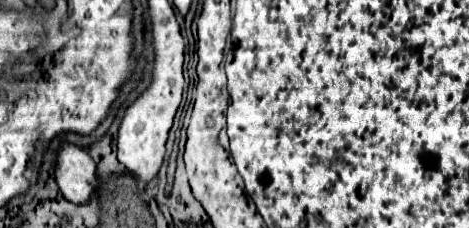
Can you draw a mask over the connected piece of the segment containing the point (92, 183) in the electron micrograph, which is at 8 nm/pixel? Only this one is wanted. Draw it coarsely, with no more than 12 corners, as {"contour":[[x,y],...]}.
{"contour":[[65,143],[55,179],[67,201],[87,205],[97,189],[97,165]]}

